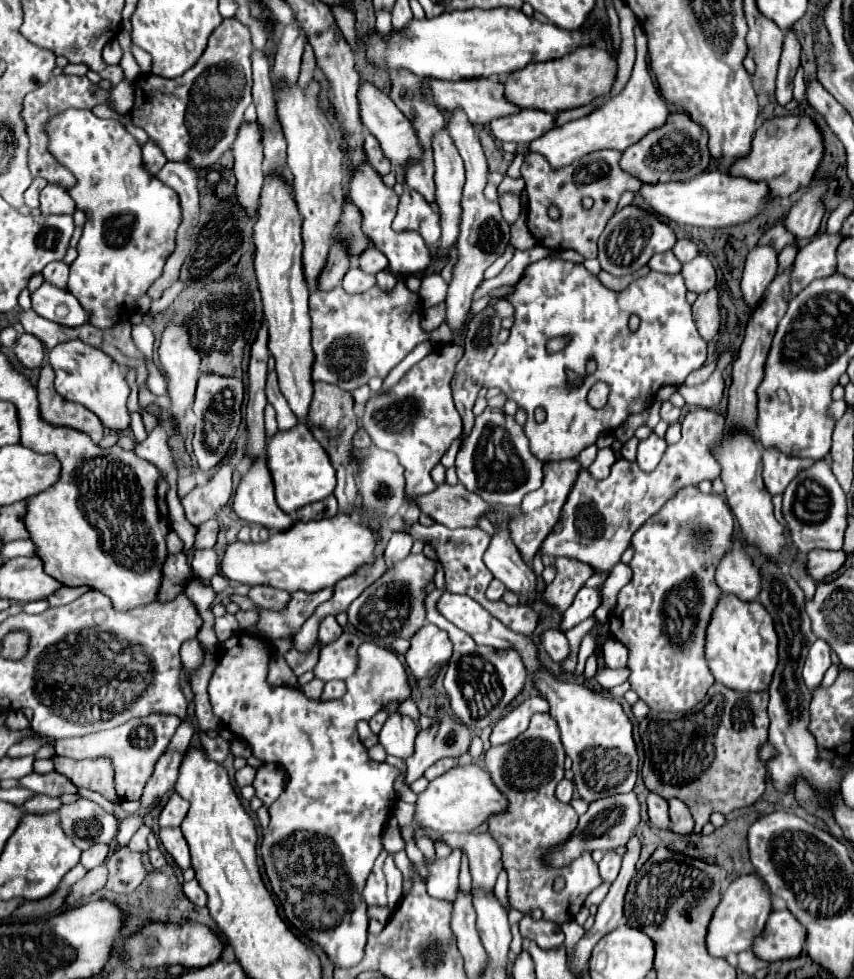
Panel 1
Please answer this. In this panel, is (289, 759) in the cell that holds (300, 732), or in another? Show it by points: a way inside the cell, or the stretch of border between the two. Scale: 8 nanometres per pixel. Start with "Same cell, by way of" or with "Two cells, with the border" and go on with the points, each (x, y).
Same cell, by way of (295, 745)

